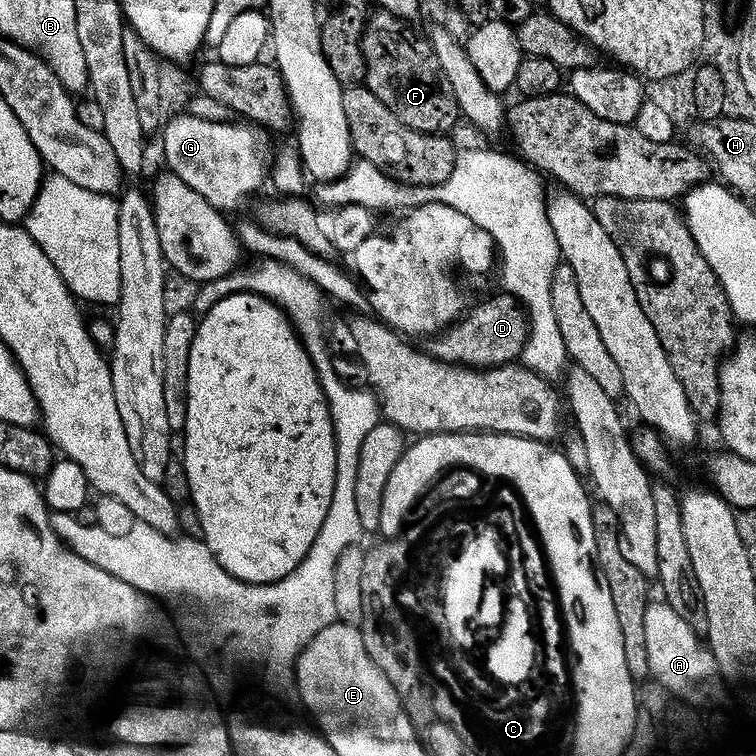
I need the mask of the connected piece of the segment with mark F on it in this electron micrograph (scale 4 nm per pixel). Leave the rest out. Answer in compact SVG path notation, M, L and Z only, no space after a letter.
M376 8L367 13L364 22L364 33L360 39L362 46L362 58L366 62L363 83L406 126L410 126L419 132L447 133L447 128L456 124L456 116L461 115L460 107L456 104L454 90L450 90L450 82L444 80L442 66L438 66L438 58L434 54L431 43L424 40L400 17L390 14L385 8Z

